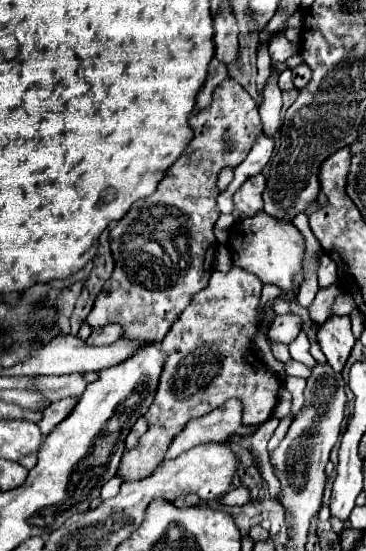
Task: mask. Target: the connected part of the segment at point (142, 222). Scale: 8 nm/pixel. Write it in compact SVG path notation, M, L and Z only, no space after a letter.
M225 79L215 87L213 103L193 115L189 119L189 127L193 129L191 143L167 169L155 193L147 199L139 199L109 231L115 269L113 275L105 281L103 291L95 299L95 305L87 317L87 325L93 329L109 325L109 321L119 321L119 325L123 325L123 337L127 339L163 341L171 325L179 319L179 313L183 313L183 309L191 303L191 297L205 289L209 283L209 277L213 273L213 255L217 247L213 235L213 225L219 217L219 209L215 203L219 195L217 175L223 167L237 167L247 157L263 129L257 103L235 79Z

